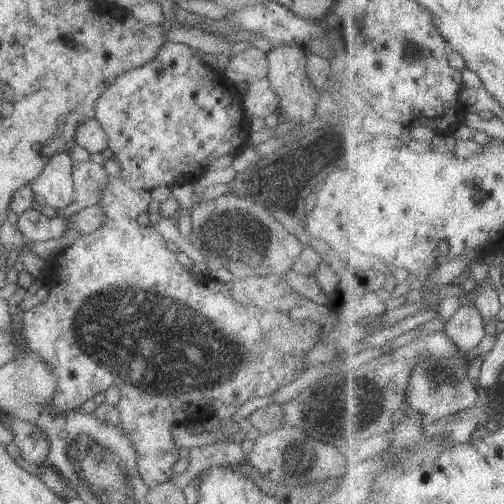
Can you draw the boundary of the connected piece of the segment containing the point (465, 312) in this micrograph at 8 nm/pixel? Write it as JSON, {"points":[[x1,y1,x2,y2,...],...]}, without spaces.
{"points":[[474,304,460,306,446,322,445,334,459,346,462,357,467,357,469,350,473,350,485,338,485,321,481,310]]}

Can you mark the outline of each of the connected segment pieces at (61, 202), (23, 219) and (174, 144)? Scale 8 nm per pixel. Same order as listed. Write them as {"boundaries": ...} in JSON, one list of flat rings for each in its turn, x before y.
{"boundaries":[[[68,152,49,158,41,174,31,182,35,205,58,210,71,204,74,200,72,166]],[[32,208,19,216,16,228,29,242,48,242,64,236,68,225,65,218,48,218]],[[165,42,163,46,159,46,155,58,151,58,149,62,145,62,139,68,119,74,113,80,111,86,95,100,93,112,94,118,101,124,101,130,107,136,107,148,111,151,111,158,117,160,117,164,119,164,119,178,125,180,125,184,129,184,135,190,150,191,161,186,173,188,176,185,183,185,198,180,199,176,202,176,211,167,211,162,216,158,225,154,236,154,242,150,244,142,248,138,249,123,245,120,241,102,242,94,236,90,235,85,226,77,223,77,221,72,211,69,201,62,194,49,181,43]]]}

